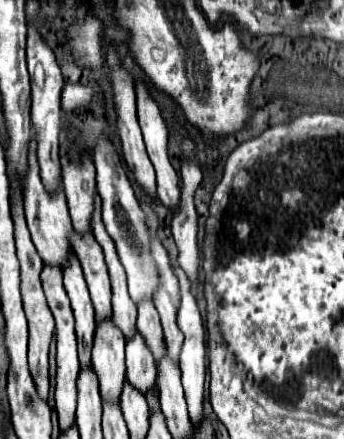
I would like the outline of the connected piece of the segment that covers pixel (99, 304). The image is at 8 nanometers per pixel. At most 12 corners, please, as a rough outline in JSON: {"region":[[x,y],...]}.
{"region":[[73,231],[97,317],[113,315],[111,285],[99,243]]}

